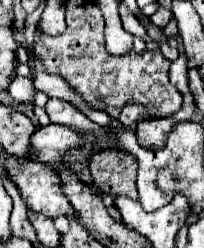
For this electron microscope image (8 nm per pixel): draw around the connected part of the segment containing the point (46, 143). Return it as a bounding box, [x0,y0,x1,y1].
[31,123,83,165]

